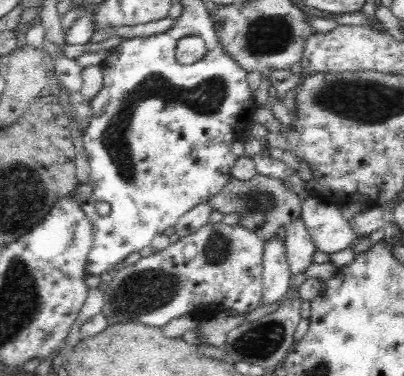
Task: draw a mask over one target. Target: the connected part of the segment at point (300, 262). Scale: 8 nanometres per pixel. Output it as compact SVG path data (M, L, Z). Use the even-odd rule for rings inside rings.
M296 217L294 221L290 221L285 229L286 256L288 256L288 264L290 264L292 274L296 275L302 273L301 271L312 264L311 257L317 249L312 243L305 222L301 220L301 217Z

